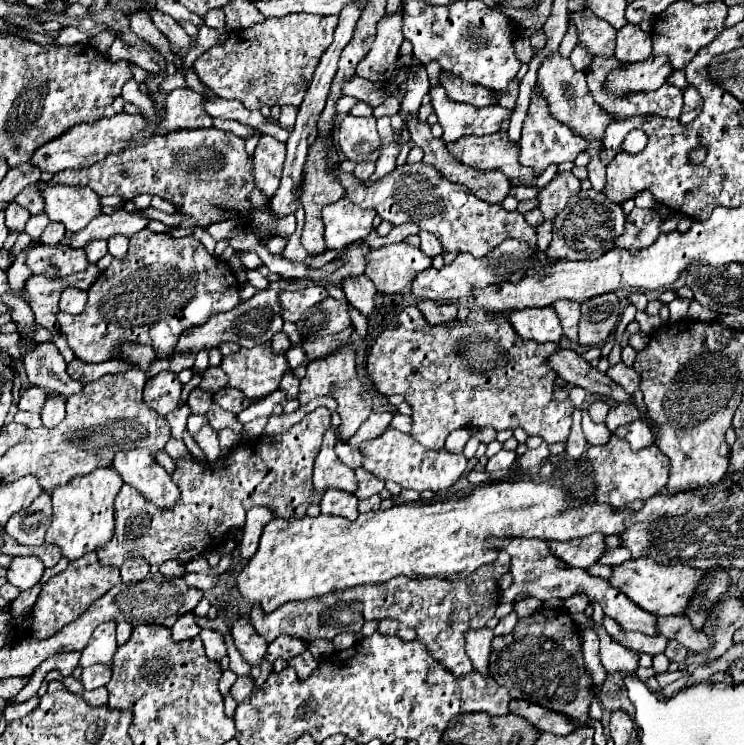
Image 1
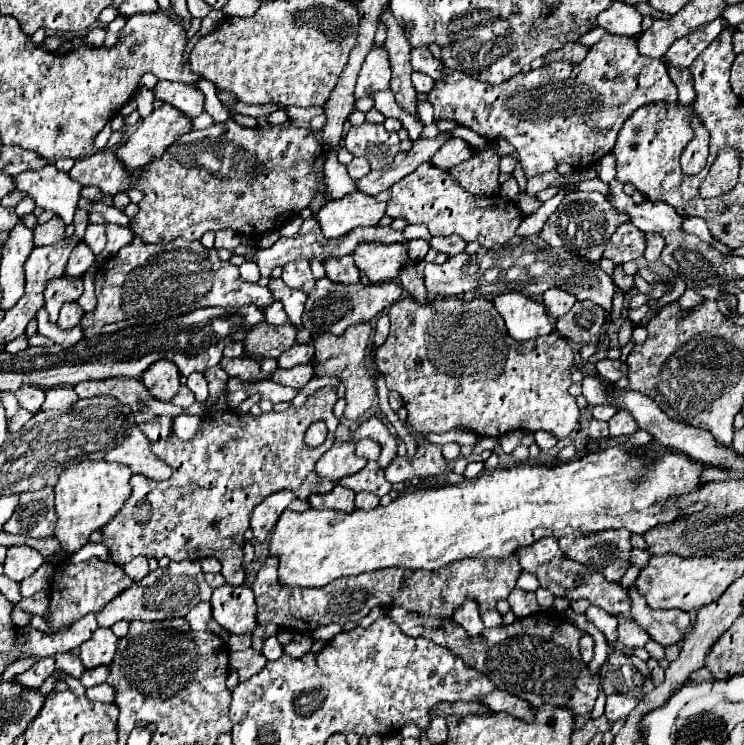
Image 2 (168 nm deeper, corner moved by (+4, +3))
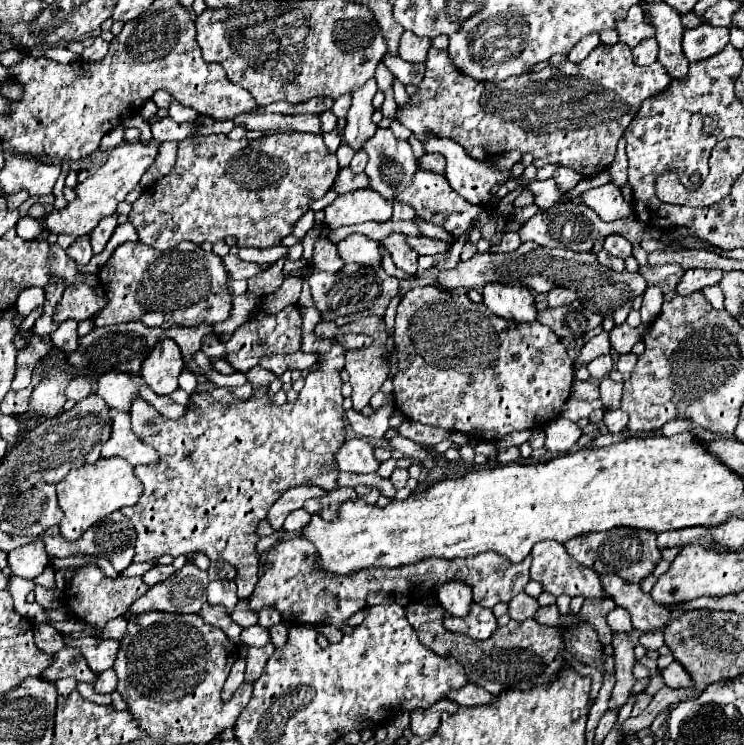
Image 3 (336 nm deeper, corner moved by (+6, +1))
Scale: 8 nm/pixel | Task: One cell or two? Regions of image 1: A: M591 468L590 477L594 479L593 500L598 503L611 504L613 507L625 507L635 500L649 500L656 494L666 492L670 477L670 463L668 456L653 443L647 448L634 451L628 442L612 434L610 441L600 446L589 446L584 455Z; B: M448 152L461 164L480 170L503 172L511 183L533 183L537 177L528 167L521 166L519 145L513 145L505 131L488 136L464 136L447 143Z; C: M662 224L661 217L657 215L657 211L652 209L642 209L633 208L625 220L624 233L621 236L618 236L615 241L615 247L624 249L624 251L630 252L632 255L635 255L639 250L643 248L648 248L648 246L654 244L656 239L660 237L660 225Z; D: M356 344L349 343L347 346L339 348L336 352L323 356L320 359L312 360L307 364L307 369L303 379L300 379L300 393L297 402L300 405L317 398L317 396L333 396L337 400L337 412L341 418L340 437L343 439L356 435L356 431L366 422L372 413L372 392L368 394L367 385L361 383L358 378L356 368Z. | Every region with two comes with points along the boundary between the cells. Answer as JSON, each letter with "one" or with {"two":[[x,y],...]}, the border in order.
{"A":"one","B":"one","C":"one","D":"one"}

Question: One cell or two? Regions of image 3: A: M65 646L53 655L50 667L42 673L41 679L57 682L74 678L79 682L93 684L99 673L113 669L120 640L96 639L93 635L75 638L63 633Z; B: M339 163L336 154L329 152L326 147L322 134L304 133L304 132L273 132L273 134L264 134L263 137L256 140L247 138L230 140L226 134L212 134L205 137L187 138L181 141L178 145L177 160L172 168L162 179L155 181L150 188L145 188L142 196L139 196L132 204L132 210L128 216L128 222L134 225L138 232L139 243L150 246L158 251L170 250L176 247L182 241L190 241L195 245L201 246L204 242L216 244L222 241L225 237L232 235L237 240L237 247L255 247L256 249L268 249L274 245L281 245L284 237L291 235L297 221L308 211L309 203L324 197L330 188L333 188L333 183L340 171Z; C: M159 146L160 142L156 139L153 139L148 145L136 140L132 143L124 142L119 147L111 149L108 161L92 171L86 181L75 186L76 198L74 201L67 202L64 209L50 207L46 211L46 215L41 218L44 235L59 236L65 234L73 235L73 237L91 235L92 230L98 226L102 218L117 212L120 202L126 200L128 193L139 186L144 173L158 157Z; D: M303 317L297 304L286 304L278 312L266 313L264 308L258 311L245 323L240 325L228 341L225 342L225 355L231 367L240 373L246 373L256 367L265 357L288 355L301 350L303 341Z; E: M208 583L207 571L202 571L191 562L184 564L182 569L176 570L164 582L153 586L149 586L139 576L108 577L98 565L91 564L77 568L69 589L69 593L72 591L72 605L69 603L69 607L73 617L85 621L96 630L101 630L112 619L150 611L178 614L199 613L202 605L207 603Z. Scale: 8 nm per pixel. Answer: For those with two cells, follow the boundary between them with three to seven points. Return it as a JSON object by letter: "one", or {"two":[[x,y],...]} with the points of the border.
{"A":{"two":[[64,646],[75,648],[86,661],[86,665],[97,674]]},"B":"one","C":"one","D":"one","E":{"two":[[150,586],[129,607],[128,614]]}}

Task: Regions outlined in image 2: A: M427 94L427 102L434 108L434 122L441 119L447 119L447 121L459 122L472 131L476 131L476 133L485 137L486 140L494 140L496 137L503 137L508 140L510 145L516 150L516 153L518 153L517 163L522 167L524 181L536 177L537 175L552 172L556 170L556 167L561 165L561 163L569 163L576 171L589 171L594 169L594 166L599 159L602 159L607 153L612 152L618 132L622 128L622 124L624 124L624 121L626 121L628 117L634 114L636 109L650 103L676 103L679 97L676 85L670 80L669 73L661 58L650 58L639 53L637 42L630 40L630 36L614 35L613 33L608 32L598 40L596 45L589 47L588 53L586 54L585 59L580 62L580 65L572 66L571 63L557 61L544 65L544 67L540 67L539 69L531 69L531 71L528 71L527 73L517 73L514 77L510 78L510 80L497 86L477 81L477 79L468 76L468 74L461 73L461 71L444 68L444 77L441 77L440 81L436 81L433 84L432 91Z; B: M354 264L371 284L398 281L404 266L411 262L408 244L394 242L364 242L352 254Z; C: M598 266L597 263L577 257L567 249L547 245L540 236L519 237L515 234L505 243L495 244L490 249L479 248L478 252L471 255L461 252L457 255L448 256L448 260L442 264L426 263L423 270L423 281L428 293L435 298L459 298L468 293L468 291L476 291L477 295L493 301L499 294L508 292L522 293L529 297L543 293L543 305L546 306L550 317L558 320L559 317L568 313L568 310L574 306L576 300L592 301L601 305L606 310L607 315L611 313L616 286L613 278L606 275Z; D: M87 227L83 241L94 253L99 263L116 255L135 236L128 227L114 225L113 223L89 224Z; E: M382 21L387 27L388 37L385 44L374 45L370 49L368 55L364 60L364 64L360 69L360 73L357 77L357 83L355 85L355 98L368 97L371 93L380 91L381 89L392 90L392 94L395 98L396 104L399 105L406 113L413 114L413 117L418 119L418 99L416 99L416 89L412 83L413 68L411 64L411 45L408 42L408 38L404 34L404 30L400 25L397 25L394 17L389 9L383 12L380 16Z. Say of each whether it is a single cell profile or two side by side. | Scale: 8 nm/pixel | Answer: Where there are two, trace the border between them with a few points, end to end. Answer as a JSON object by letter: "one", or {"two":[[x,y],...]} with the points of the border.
{"A":"one","B":"one","C":{"two":[[543,293],[548,289],[559,287],[570,292],[577,299]]},"D":{"two":[[106,224],[104,230],[106,236],[105,246],[95,256]]},"E":{"two":[[385,44],[390,68],[389,87]]}}

